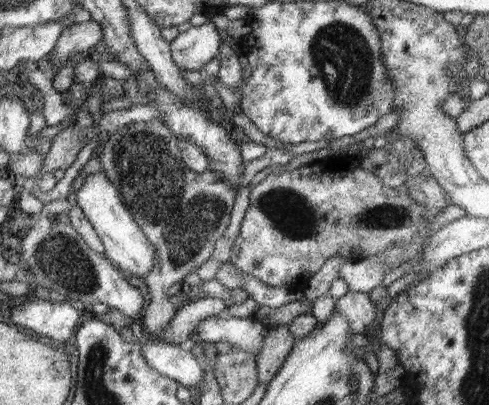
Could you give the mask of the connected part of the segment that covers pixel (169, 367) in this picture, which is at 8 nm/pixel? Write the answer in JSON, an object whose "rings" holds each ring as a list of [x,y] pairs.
{"rings":[[[151,337],[143,343],[141,350],[147,365],[161,375],[166,375],[189,389],[198,387],[201,383],[205,366],[195,358],[186,344],[164,343]]]}

